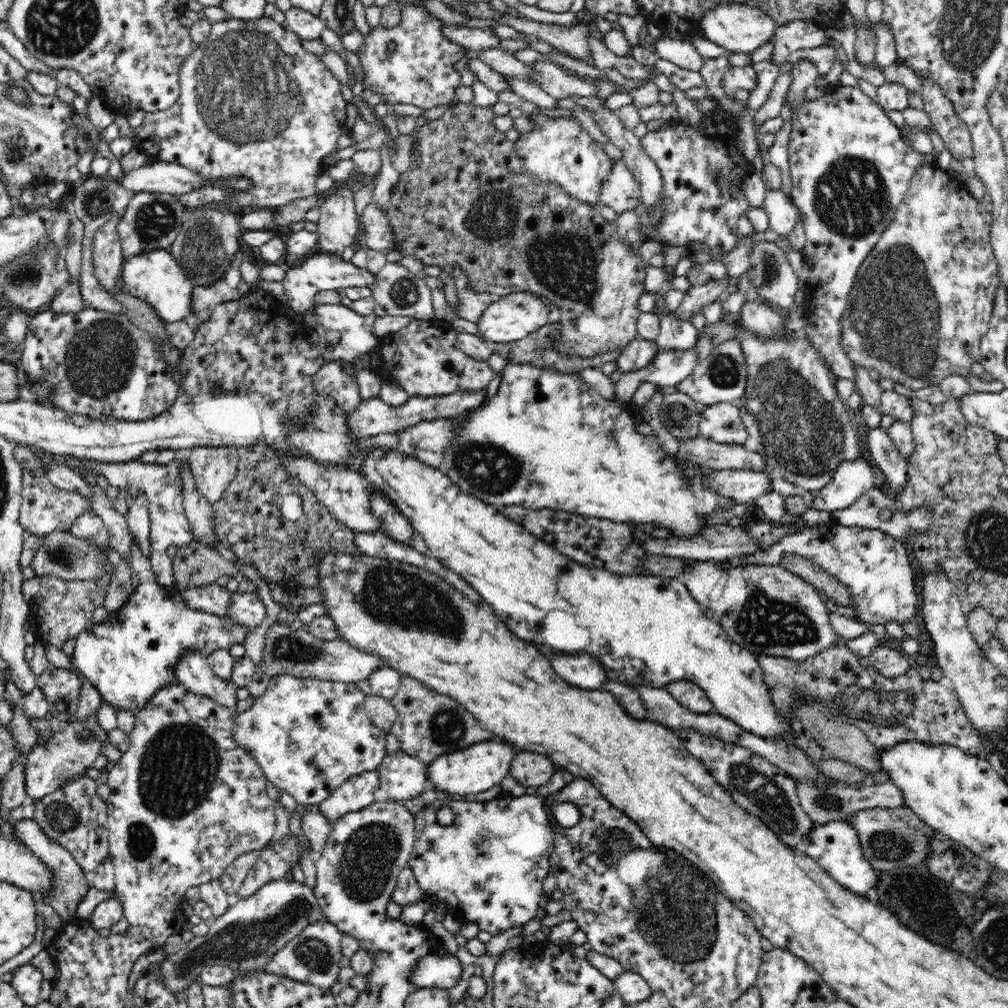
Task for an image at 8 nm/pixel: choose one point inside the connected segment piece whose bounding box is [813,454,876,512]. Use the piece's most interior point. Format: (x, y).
(852, 478)

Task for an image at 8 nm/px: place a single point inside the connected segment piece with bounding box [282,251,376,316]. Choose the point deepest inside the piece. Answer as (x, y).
(321, 271)

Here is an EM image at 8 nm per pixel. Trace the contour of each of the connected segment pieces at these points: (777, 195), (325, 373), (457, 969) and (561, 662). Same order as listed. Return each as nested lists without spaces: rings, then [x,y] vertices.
[[[768,190],[766,193],[763,206],[769,216],[769,230],[786,237],[794,228],[798,208],[780,190]]]
[[[325,361],[314,376],[314,385],[321,394],[336,399],[349,414],[363,402],[356,375],[346,371],[339,361]]]
[[[440,951],[418,958],[407,976],[407,981],[417,989],[431,986],[449,989],[460,978],[462,967],[458,957]]]
[[[556,652],[550,662],[560,678],[581,689],[600,689],[607,680],[603,666],[589,652]]]

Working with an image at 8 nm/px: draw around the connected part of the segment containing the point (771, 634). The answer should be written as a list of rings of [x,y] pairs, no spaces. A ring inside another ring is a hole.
[[[690,561],[688,568],[684,567],[681,570],[679,578],[687,586],[688,592],[698,604],[703,608],[713,609],[714,621],[722,625],[732,640],[754,654],[804,661],[824,652],[826,648],[840,644],[840,636],[830,624],[832,605],[809,582],[792,574],[780,564],[720,565],[715,561]]]

